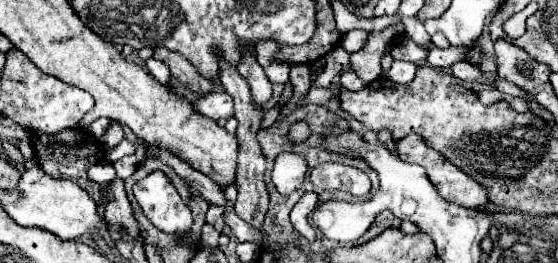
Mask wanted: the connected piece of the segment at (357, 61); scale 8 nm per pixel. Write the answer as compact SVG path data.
M385 29L385 31L377 31L377 33L369 33L367 43L357 51L351 53L351 69L365 81L371 83L381 75L381 57L383 51L391 45L391 41L399 35L399 29Z

